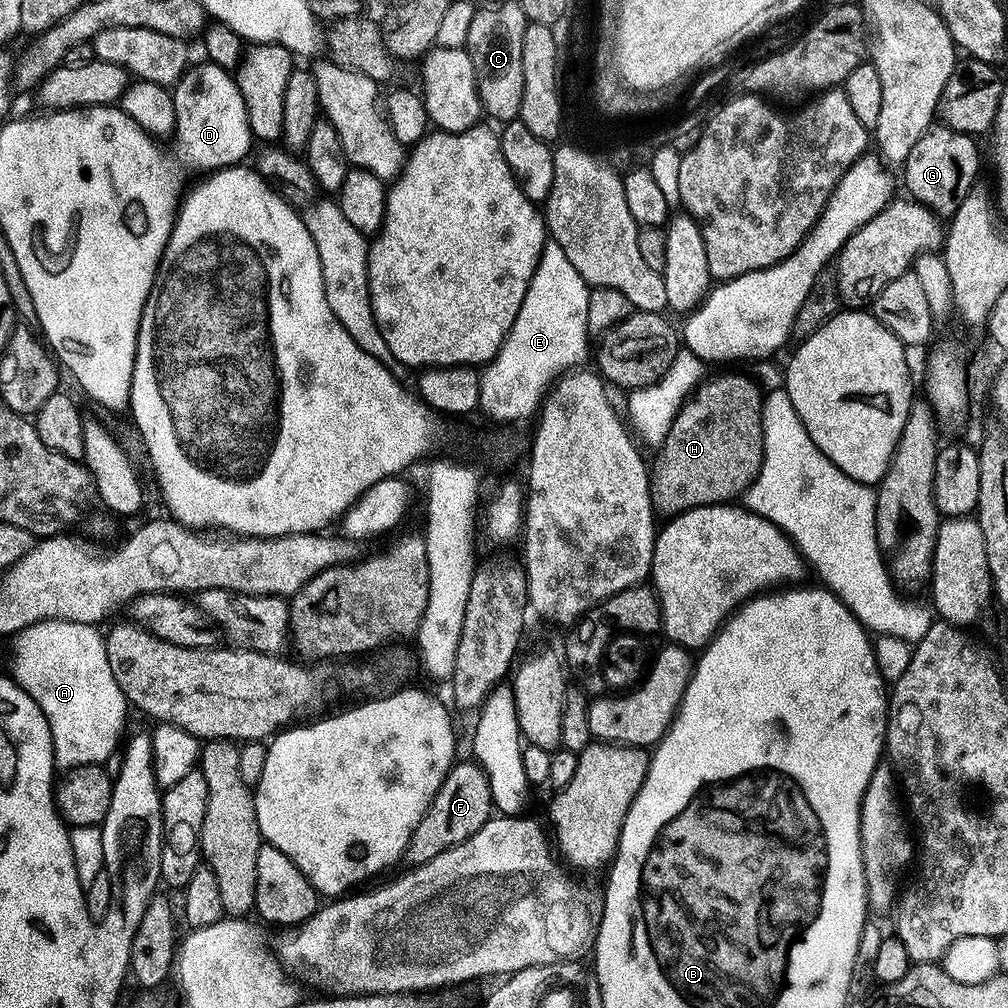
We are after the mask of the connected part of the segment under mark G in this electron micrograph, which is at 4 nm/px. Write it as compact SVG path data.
M936 122L928 128L914 150L910 150L904 159L904 188L909 197L918 204L924 204L941 218L950 218L962 206L966 194L977 187L976 175L980 172L980 152L976 149L977 141L965 132L956 132Z

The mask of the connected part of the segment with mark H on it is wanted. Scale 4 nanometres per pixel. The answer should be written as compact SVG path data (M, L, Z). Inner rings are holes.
M728 372L725 376L714 377L713 380L711 378L705 379L692 389L690 398L684 401L684 405L680 407L678 414L673 416L672 425L668 427L668 432L662 438L662 443L658 448L660 457L656 460L656 468L654 464L654 475L650 480L652 485L652 506L661 517L671 518L679 516L680 513L691 508L706 506L707 504L727 504L743 497L751 484L758 478L760 467L764 461L764 398L765 393L760 392L759 386L750 377L743 376L740 372Z

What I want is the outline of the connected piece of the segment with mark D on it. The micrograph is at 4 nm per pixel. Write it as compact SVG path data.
M211 62L203 63L193 63L176 81L172 101L176 111L176 152L182 163L201 168L201 173L208 174L213 170L239 165L248 147L254 144L254 137L233 73Z

